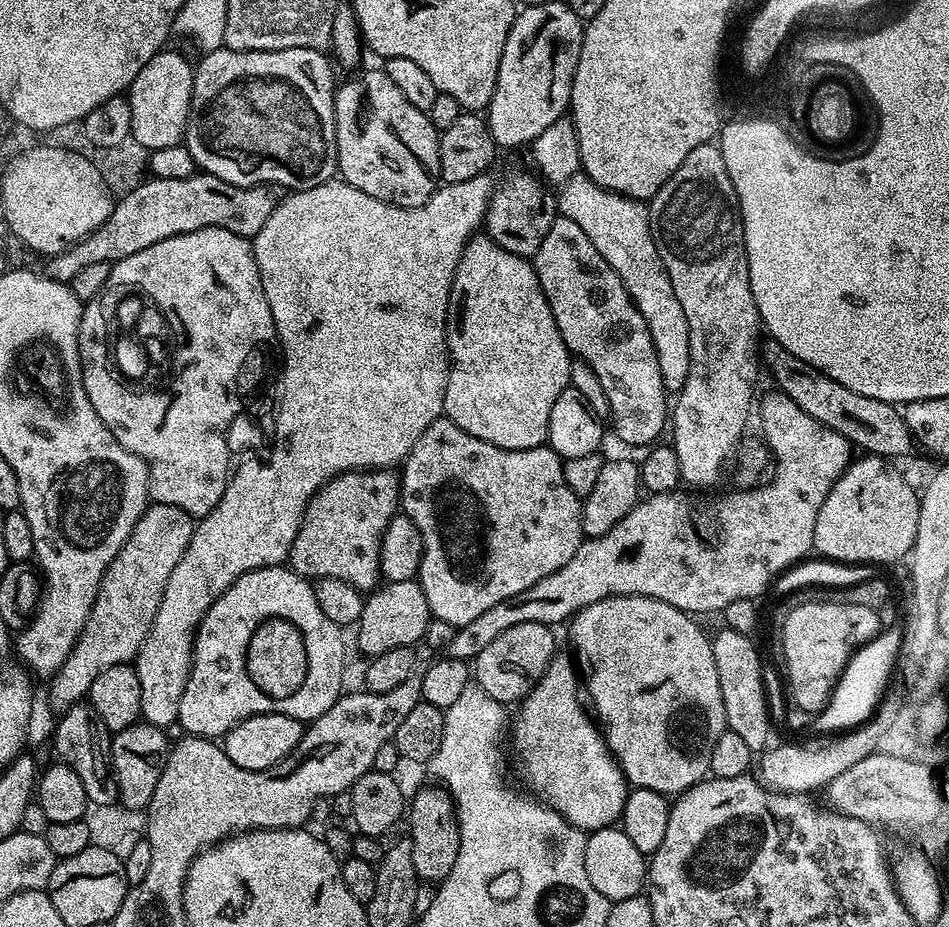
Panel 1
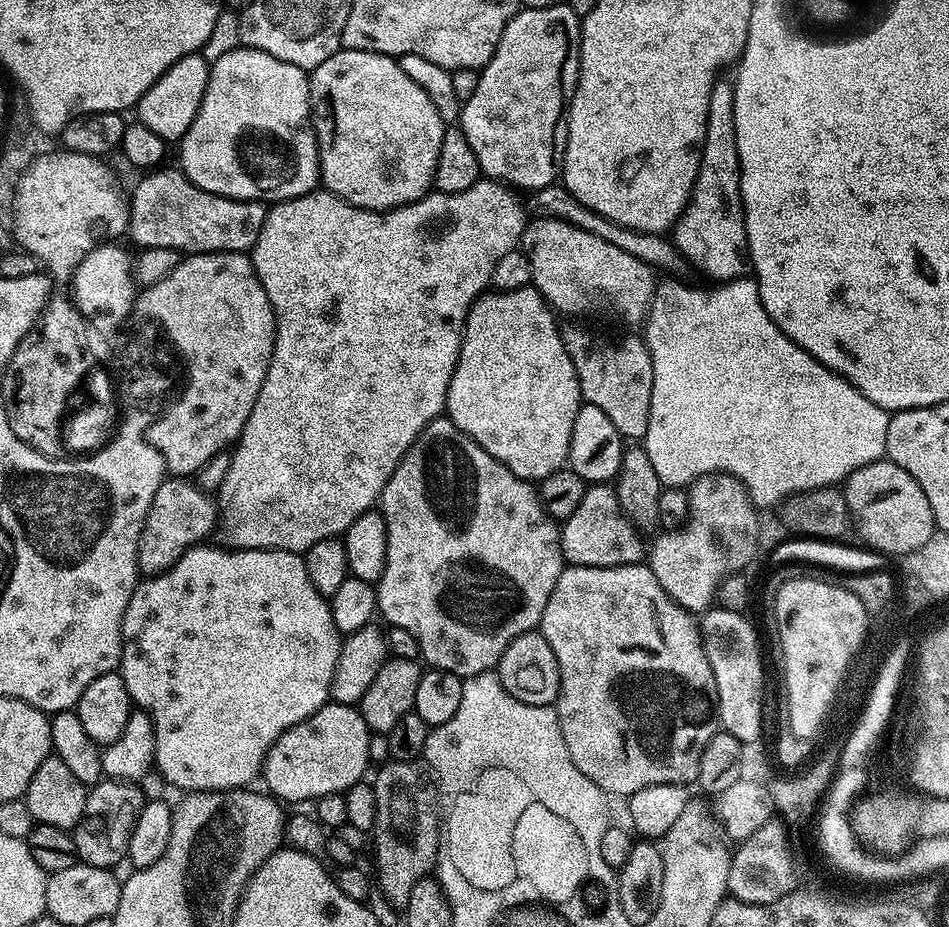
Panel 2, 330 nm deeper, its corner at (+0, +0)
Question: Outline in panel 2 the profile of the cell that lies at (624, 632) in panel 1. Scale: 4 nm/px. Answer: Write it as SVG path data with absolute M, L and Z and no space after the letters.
M642 562L618 567L566 566L559 575L558 582L554 582L554 590L550 594L550 602L546 602L546 610L542 610L538 630L544 635L546 642L550 642L554 658L558 658L560 689L554 707L558 714L558 722L562 726L562 738L566 738L566 750L570 750L574 766L582 770L588 783L595 784L609 797L627 798L646 786L659 784L688 786L695 781L702 750L706 750L706 742L710 742L710 738L718 731L714 670L710 670L710 662L706 658L697 617L668 597L666 590L662 590L658 578L654 577L652 568Z

